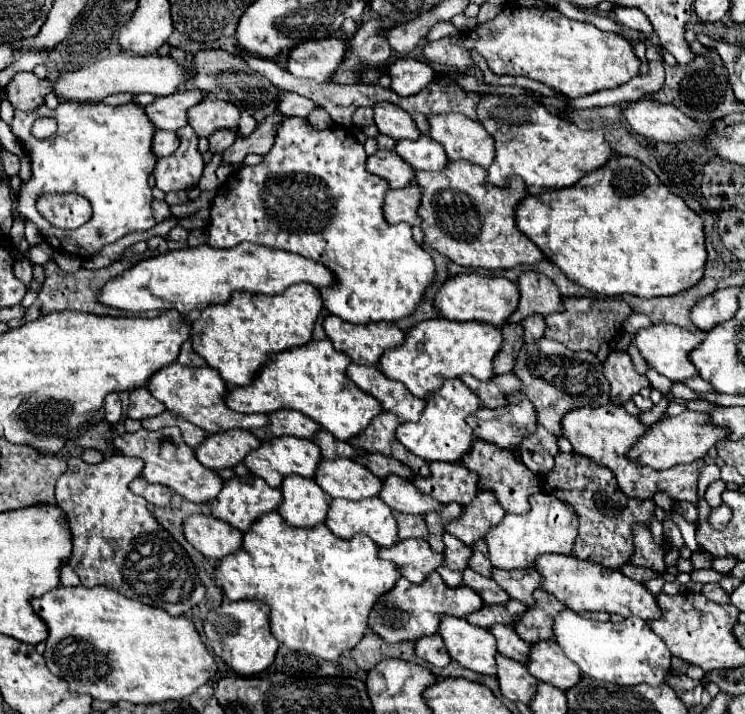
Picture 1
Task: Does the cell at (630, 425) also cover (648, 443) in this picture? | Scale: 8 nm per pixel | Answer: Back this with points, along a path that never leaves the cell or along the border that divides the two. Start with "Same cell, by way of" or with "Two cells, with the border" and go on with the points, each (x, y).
Two cells, with the border (648, 427), (647, 431), (639, 437), (637, 443), (627, 451), (625, 457), (628, 457), (629, 461), (637, 463), (637, 465), (658, 469)

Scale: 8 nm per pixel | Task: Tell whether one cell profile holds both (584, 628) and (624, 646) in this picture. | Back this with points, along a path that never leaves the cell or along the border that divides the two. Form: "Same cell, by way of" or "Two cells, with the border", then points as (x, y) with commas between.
Same cell, by way of (604, 646)

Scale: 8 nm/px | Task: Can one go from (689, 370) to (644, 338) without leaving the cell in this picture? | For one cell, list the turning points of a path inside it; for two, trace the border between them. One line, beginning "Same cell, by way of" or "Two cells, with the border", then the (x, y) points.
Same cell, by way of (666, 354)

